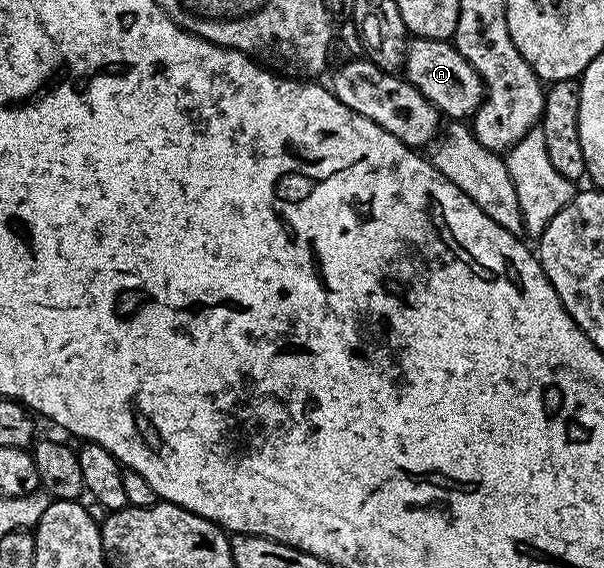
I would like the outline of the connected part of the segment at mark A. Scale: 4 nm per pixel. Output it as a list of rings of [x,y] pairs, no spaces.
[[[413,38],[404,54],[402,75],[414,85],[414,89],[418,89],[418,93],[422,93],[422,97],[426,97],[426,101],[430,101],[430,105],[440,110],[441,116],[452,121],[471,120],[484,99],[482,77],[446,39]]]

